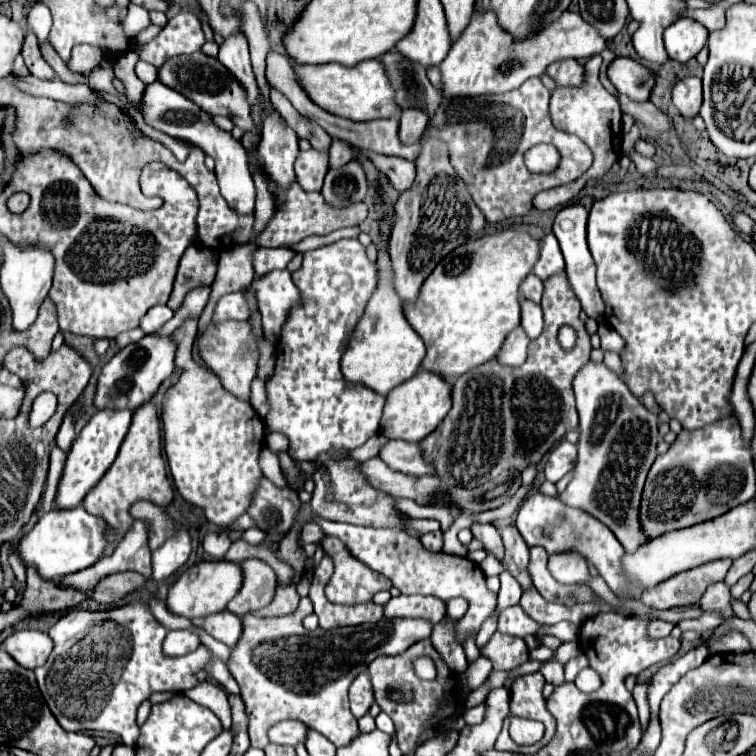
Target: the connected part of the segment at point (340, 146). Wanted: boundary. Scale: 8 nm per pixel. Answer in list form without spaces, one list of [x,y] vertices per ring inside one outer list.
[[[334,139],[330,145],[330,169],[338,169],[338,167],[346,165],[350,159],[352,159],[352,155],[350,155],[348,143]]]

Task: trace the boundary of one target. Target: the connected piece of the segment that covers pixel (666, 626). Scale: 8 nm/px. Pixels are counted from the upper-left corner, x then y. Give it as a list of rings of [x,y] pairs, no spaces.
[[[650,621],[650,625],[648,625],[648,633],[650,633],[650,637],[654,637],[654,639],[660,639],[660,637],[668,637],[670,635],[670,631],[672,631],[672,623],[666,623],[666,621]]]

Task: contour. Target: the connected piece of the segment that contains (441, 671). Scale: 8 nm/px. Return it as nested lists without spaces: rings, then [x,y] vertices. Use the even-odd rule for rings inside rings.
[[[430,639],[418,641],[416,645],[412,645],[410,649],[406,649],[400,655],[394,657],[378,657],[368,665],[368,673],[372,679],[372,689],[374,689],[374,699],[378,703],[378,707],[390,715],[390,719],[396,725],[396,739],[398,739],[398,747],[404,755],[408,755],[418,741],[418,735],[424,733],[424,725],[426,721],[436,713],[442,697],[446,693],[452,693],[456,689],[456,677],[452,675],[452,671],[448,669],[448,665],[442,661],[442,657],[438,655],[438,651],[432,647]],[[418,655],[428,655],[432,657],[432,661],[436,663],[438,675],[434,681],[422,681],[414,675],[412,671],[412,659]]]

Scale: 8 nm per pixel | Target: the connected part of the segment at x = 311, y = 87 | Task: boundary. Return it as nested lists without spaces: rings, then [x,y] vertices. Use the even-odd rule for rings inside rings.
[[[368,59],[356,67],[344,67],[338,63],[296,65],[294,71],[308,97],[328,113],[348,117],[350,121],[372,121],[394,117],[398,113],[392,83],[388,83],[388,73],[384,71],[384,63],[380,63],[380,59]]]

